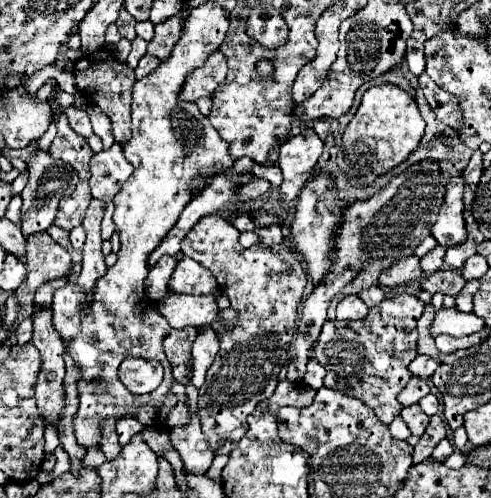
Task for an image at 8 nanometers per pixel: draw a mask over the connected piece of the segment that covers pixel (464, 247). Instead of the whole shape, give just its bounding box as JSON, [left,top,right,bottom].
[445,239,475,271]

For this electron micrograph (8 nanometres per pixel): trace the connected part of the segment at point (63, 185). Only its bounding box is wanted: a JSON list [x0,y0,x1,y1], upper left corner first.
[17,141,77,235]

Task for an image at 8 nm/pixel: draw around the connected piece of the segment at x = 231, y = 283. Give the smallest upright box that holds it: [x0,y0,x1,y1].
[181,215,307,453]

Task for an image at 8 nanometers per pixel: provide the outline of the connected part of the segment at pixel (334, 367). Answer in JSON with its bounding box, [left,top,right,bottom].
[311,295,425,425]

